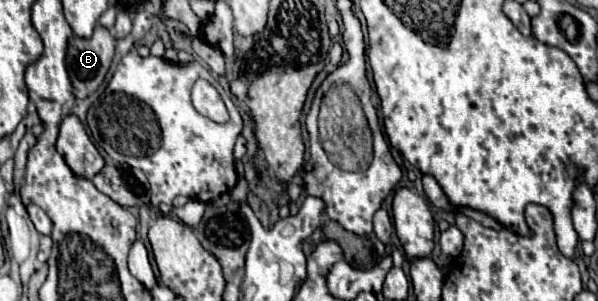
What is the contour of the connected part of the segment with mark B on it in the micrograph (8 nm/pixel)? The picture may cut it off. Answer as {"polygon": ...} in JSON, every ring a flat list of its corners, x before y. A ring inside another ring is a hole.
{"polygon":[[97,25,91,39,73,35,67,45,67,73,77,99,95,93,103,83,115,51,115,37,109,29]]}

